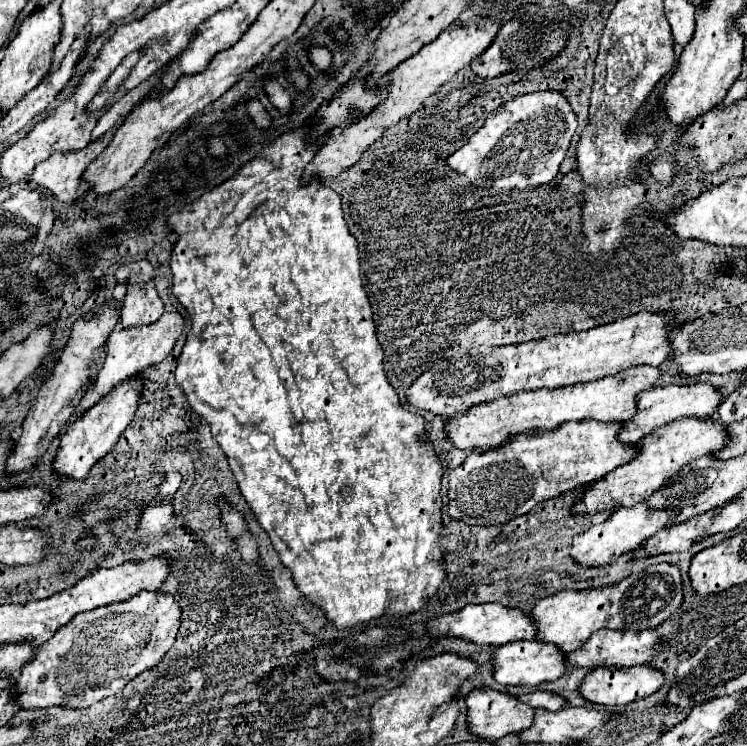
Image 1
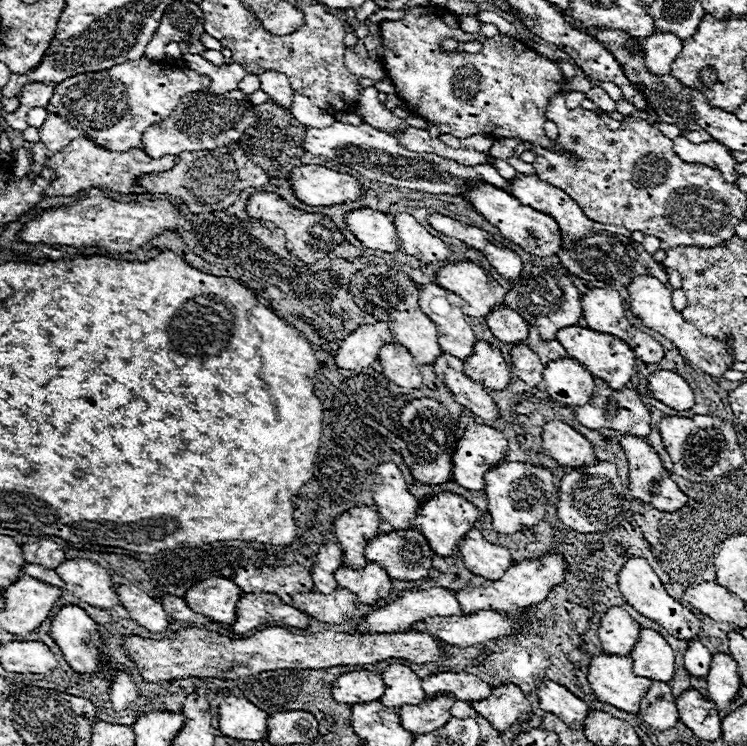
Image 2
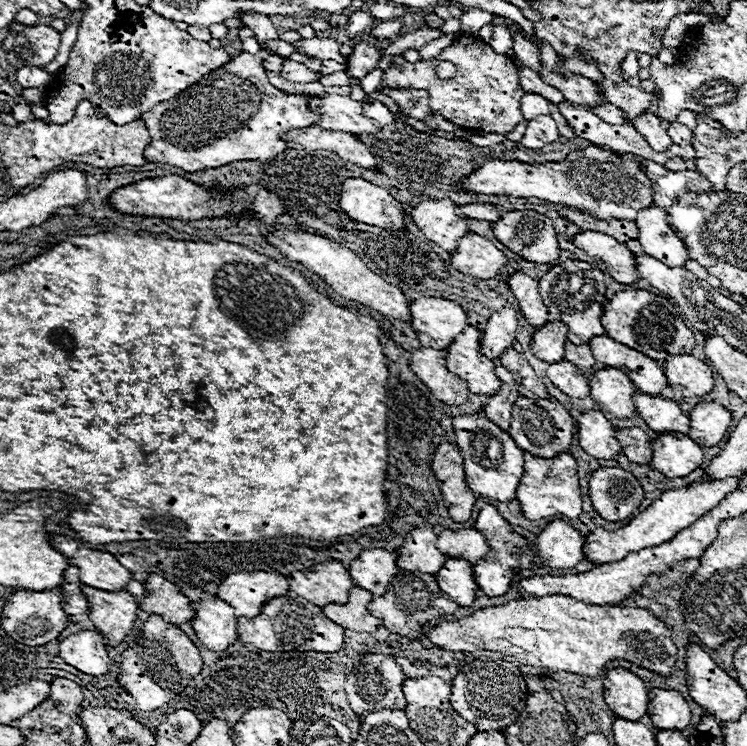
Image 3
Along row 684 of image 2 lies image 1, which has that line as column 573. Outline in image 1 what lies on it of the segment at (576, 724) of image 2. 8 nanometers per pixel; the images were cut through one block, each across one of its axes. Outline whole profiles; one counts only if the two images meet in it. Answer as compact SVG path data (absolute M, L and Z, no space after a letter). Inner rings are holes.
M644 504L632 506L632 510L618 510L606 522L596 524L590 530L574 536L570 556L574 558L576 564L580 564L584 568L596 568L596 566L612 564L620 554L636 550L656 530L662 530L668 524L668 518L672 518L672 510L648 510Z

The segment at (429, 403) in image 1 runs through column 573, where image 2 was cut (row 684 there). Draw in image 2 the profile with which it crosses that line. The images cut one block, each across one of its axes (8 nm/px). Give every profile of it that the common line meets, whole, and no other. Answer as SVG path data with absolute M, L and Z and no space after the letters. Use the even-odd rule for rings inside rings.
M370 670L342 674L332 684L334 700L350 704L350 706L358 702L380 700L382 694L384 694L384 680L380 674Z

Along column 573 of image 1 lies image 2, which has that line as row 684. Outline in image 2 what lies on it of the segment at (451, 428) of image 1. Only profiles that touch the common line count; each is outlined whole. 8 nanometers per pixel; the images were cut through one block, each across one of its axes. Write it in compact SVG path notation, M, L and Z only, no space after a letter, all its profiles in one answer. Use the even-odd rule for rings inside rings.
M390 664L384 678L384 696L380 702L388 708L400 708L402 704L420 704L424 700L424 690L420 686L420 678L402 664Z

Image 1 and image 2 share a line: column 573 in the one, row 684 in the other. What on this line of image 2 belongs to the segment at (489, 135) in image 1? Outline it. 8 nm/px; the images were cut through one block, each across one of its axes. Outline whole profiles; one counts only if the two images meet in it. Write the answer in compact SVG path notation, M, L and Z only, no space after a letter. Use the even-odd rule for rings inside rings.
M118 672L114 676L114 682L110 684L110 700L114 704L116 712L126 710L132 702L138 700L140 688L136 686L136 682L130 678L130 674L126 672Z

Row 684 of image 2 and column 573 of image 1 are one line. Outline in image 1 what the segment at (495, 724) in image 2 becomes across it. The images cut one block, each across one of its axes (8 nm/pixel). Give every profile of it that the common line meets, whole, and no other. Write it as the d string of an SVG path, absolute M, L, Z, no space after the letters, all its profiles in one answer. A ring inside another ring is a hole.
M680 418L672 424L660 426L654 432L646 434L640 442L634 444L636 456L618 466L614 472L606 474L602 480L590 484L584 494L580 498L576 498L570 514L598 514L604 510L620 510L620 508L630 508L638 502L644 502L646 498L650 498L650 494L654 494L660 488L660 482L664 482L664 478L668 478L668 474L676 474L676 470L680 470L680 466L686 466L688 462L716 452L720 450L720 446L724 446L726 434L722 432L722 424L708 420L708 418Z

